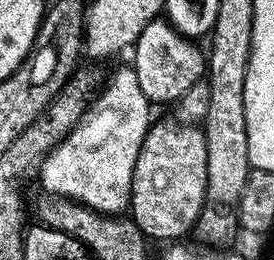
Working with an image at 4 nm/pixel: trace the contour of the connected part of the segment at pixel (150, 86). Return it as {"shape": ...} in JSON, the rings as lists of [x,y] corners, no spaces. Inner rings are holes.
{"shape":[[[164,18],[153,19],[139,33],[136,43],[131,48],[131,66],[139,79],[139,86],[144,97],[153,105],[158,103],[176,104],[183,98],[191,85],[202,82],[207,75],[207,55],[197,48],[194,40],[179,34],[172,23]]]}

